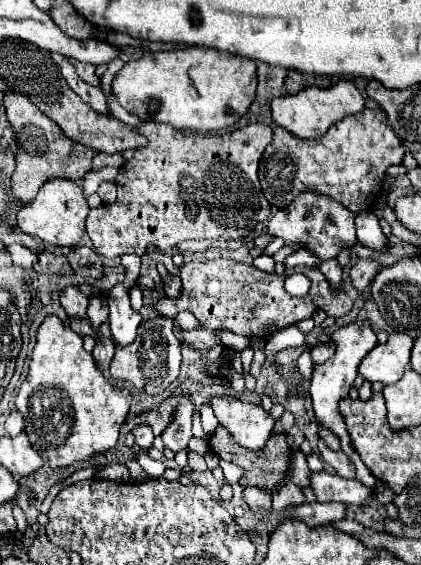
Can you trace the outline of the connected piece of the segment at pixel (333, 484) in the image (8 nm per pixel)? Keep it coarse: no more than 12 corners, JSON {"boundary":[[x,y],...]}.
{"boundary":[[311,474],[317,502],[365,504],[373,490],[337,474]]}

